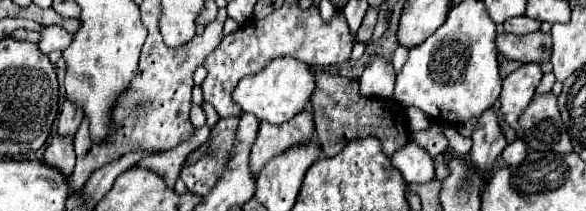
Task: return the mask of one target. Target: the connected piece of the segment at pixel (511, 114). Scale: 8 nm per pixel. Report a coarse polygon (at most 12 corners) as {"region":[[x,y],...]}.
{"region":[[526,63],[504,79],[500,113],[518,135],[542,75]]}

